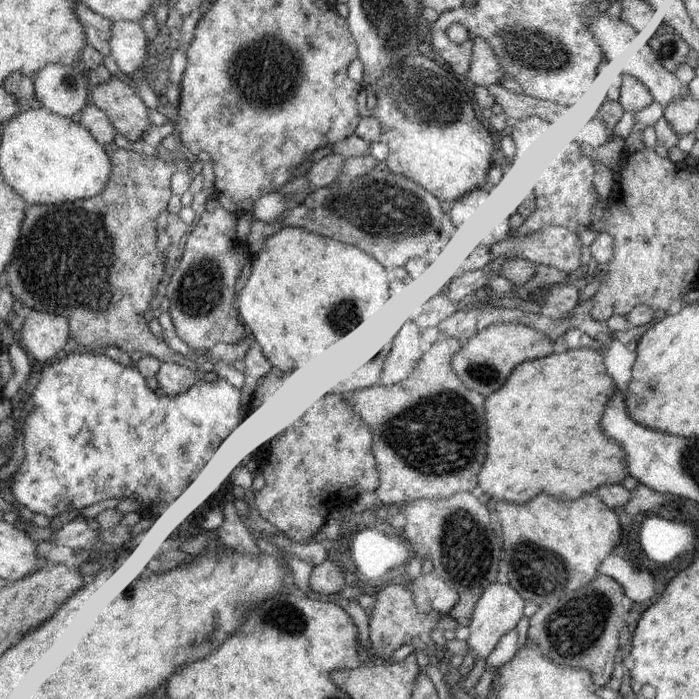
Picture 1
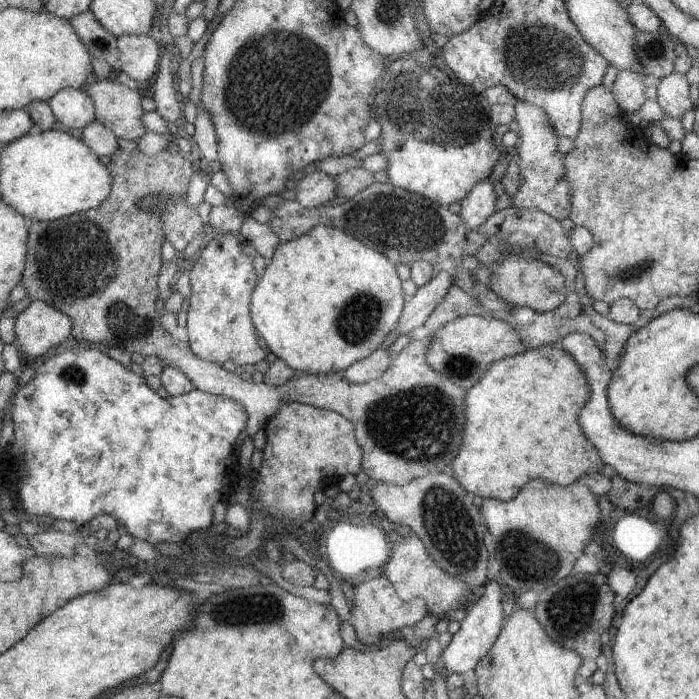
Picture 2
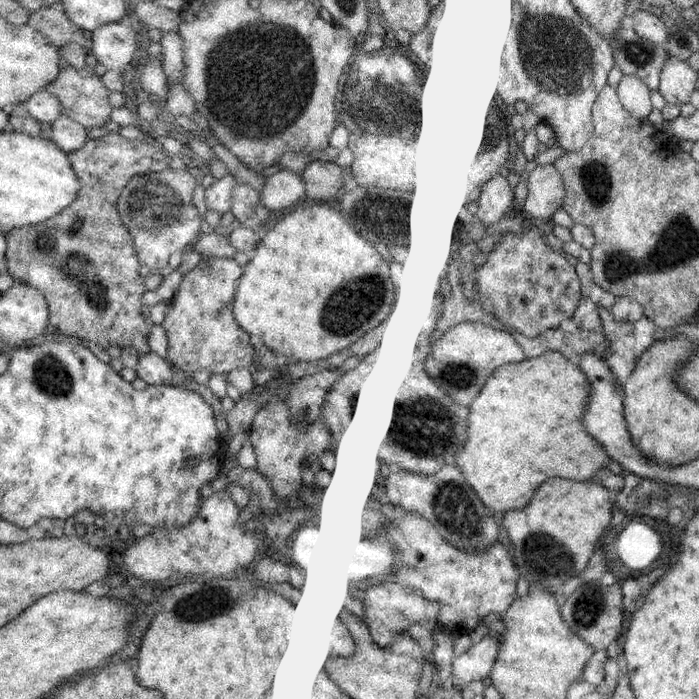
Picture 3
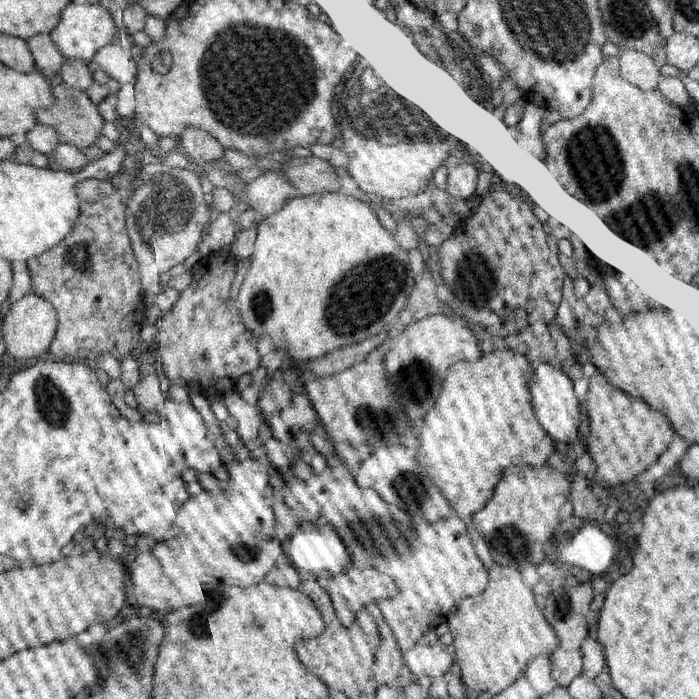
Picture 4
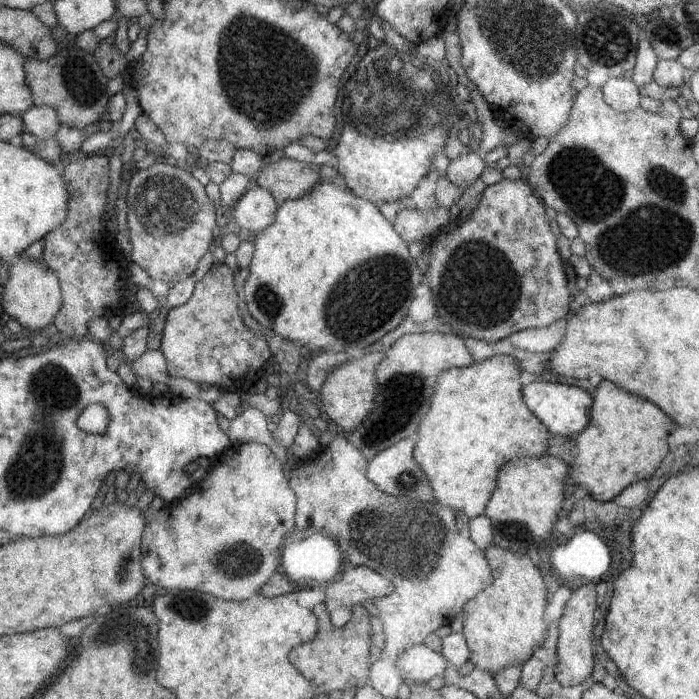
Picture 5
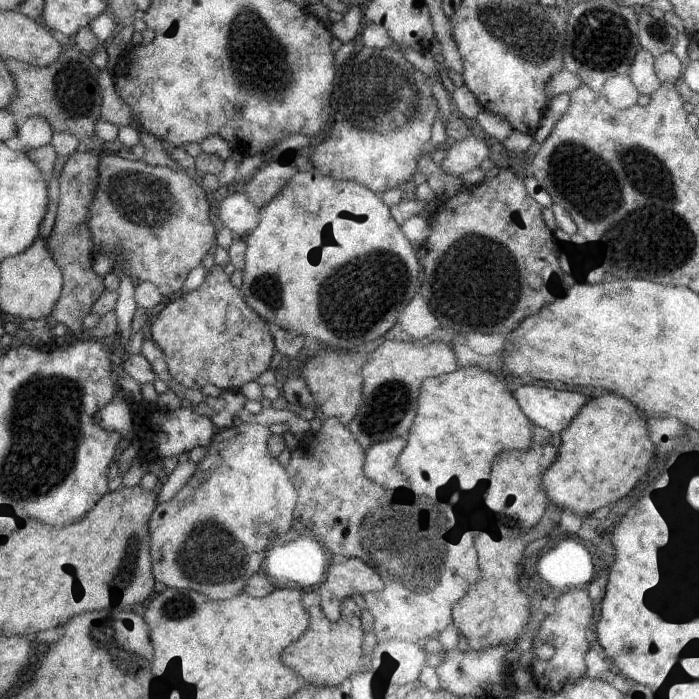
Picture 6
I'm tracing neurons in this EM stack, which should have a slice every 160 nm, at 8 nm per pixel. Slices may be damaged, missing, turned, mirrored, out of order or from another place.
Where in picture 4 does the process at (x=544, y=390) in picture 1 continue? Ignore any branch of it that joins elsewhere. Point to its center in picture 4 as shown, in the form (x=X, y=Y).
(x=485, y=419)

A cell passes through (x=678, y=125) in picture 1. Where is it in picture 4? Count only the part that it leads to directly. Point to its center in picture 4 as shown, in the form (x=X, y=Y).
(x=682, y=51)

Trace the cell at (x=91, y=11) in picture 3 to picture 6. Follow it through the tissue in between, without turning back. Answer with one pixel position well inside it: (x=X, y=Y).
(x=72, y=5)

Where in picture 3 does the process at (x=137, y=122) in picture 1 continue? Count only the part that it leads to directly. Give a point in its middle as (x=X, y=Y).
(x=84, y=95)

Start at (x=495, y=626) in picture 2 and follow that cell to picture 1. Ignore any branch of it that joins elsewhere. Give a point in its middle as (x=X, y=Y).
(x=500, y=607)

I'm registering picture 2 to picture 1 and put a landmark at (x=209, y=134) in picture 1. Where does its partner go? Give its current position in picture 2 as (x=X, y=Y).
(x=220, y=144)

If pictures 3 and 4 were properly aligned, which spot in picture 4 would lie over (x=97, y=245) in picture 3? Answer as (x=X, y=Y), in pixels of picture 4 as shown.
(x=110, y=264)

